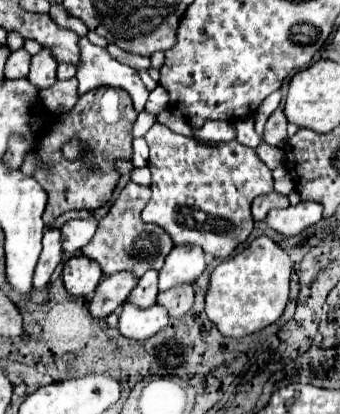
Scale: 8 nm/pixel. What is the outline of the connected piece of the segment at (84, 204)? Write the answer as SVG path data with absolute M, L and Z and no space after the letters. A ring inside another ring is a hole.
M98 87L94 91L84 93L72 111L60 115L38 145L40 167L34 169L34 179L48 193L48 205L44 211L44 223L50 225L66 211L72 209L88 209L94 211L106 205L112 197L112 191L118 185L120 173L114 163L118 159L132 159L132 125L138 113L132 107L132 99L124 89L116 87ZM74 139L80 139L88 145L90 151L82 153L78 159L66 159L62 155L62 147Z

